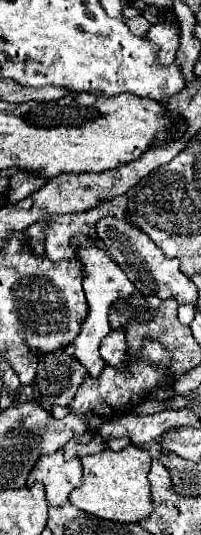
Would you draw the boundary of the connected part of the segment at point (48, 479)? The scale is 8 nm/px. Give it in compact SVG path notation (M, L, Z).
M63 450L55 454L41 456L27 478L27 486L33 482L43 482L47 490L47 502L51 506L63 506L69 502L71 490L81 486L83 470L79 458L65 460Z

